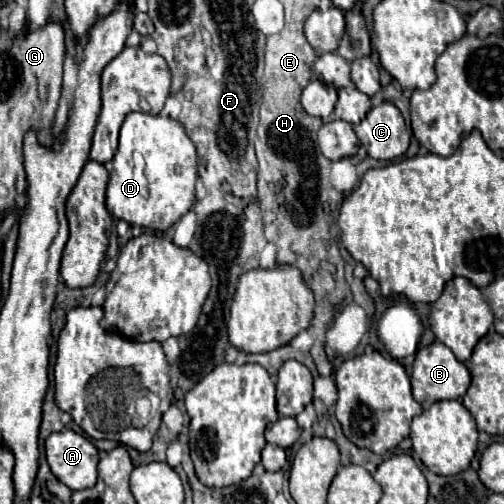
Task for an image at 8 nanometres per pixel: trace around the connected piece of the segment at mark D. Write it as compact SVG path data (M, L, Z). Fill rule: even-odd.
M130 112L126 116L106 190L106 206L114 218L126 220L132 226L164 232L194 206L196 180L196 146L178 120L146 112Z

